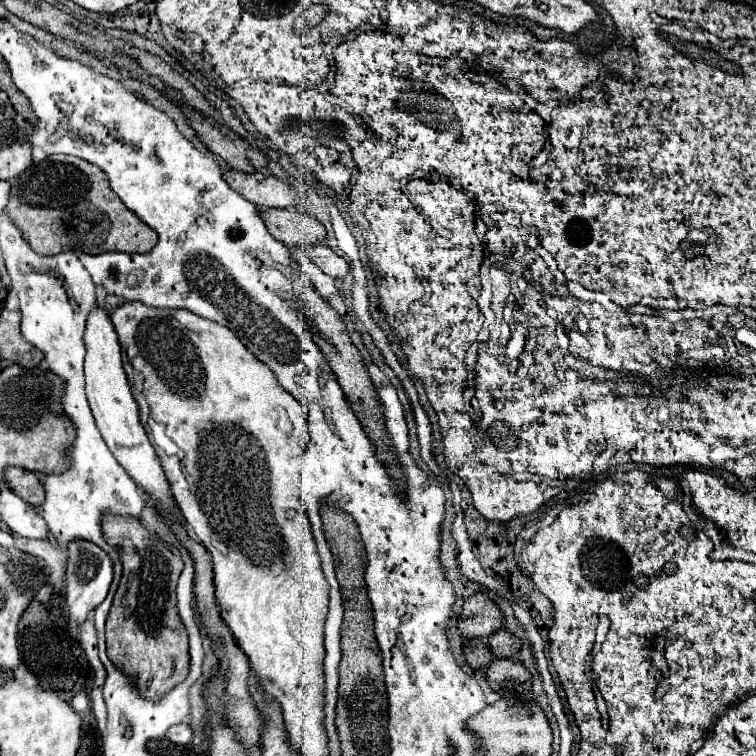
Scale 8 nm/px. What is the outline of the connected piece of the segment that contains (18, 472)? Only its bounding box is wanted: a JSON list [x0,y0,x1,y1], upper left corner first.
[7,467,45,507]

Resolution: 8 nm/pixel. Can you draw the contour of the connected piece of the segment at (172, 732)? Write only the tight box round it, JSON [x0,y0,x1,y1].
[167,723,195,745]

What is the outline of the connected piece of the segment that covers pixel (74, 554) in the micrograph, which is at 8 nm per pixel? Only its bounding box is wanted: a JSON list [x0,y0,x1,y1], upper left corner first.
[65,539,113,623]

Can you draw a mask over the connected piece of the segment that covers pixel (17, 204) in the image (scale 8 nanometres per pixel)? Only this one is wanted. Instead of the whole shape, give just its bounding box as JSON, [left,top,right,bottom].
[7,155,157,255]

